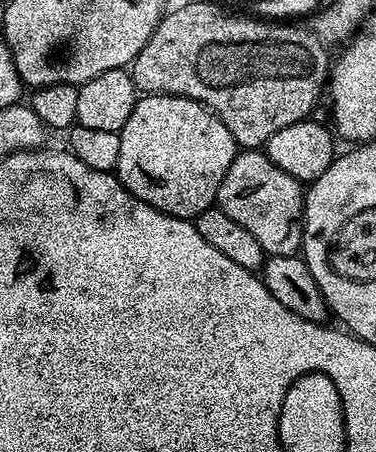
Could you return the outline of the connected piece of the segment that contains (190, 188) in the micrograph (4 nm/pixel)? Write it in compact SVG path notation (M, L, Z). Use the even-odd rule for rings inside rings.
M143 95L120 131L120 160L116 177L137 199L152 204L168 215L192 220L217 201L219 186L238 153L238 145L228 128L205 105L174 95Z

